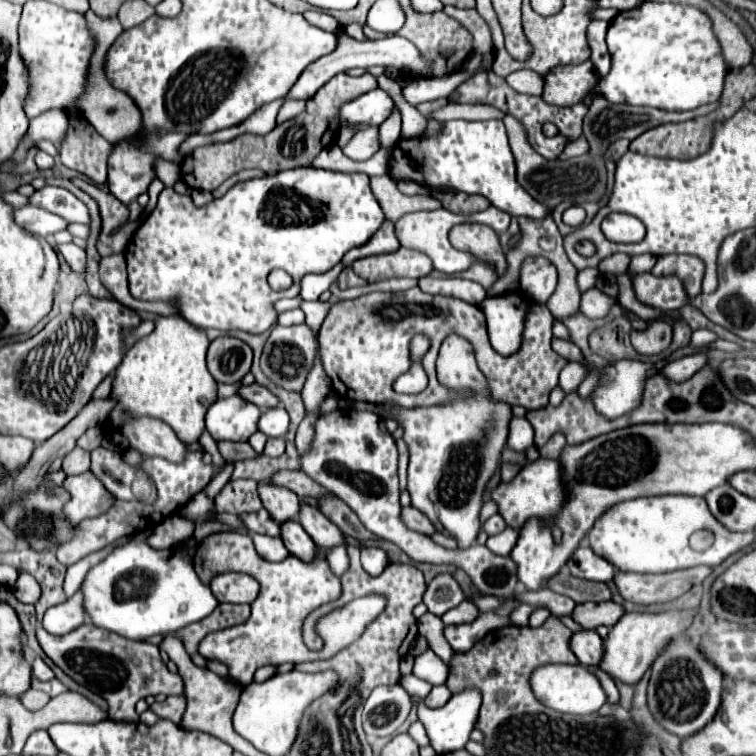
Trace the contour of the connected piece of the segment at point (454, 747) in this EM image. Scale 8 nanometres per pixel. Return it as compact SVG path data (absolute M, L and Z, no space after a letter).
M466 687L458 693L454 693L450 697L450 701L444 707L438 707L438 709L430 709L430 707L418 703L418 719L426 727L426 733L430 737L430 745L434 747L434 751L438 755L444 755L444 753L458 751L458 749L466 747L466 743L470 741L470 733L472 733L472 729L476 725L476 719L478 719L480 703L482 703L482 695L474 687Z

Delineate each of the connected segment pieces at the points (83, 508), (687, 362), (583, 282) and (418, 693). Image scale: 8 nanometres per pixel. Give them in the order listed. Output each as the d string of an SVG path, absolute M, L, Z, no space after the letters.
M92 471L66 477L62 489L70 493L70 501L64 505L62 513L72 527L78 525L84 517L98 517L104 513L104 509L108 509L108 501L114 501L114 497L92 475Z
M694 353L694 355L686 355L686 357L680 357L676 361L670 361L666 363L666 367L662 369L662 375L668 379L668 381L686 381L690 379L700 367L704 367L706 363L706 355L704 353Z
M586 269L586 271L578 271L578 275L576 275L576 283L578 283L578 289L580 289L580 293L584 293L584 291L588 291L588 289L592 289L594 285L596 285L596 269Z
M404 675L402 681L400 681L400 685L402 685L412 697L420 697L420 699L424 699L424 697L430 693L430 689L432 689L432 685L430 685L428 681L418 679L416 675Z

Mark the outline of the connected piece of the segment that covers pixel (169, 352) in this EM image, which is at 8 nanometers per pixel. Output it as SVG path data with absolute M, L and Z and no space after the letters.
M158 315L154 331L138 341L114 371L112 397L118 399L118 407L108 415L110 425L118 429L124 413L134 417L150 415L168 423L184 443L198 441L204 431L204 415L216 401L216 381L206 367L208 345L210 339L204 329L198 329L180 315Z

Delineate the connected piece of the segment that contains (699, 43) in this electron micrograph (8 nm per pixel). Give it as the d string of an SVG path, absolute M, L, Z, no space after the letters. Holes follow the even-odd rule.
M644 1L636 9L622 11L610 21L606 41L612 53L612 69L608 77L602 77L596 83L594 91L612 103L658 107L664 111L690 111L708 103L716 103L722 95L724 79L730 73L710 17L688 3ZM624 29L632 29L632 49L624 49Z

